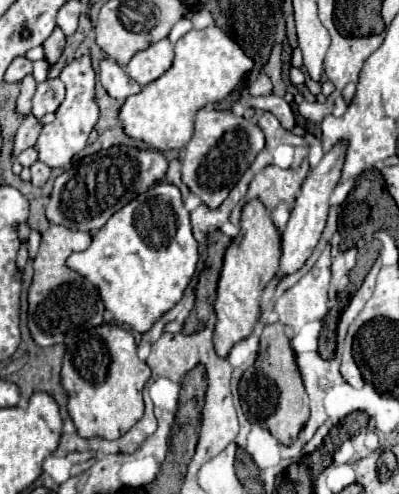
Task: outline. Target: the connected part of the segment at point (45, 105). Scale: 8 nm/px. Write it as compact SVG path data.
M59 77L47 79L37 85L31 113L35 117L43 117L45 113L53 113L63 103L63 99L65 99L65 83Z

